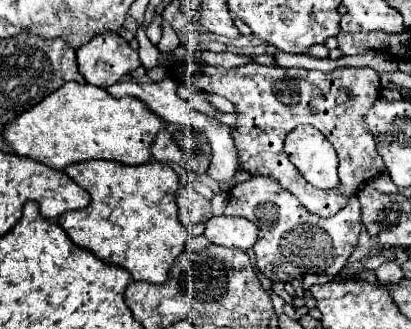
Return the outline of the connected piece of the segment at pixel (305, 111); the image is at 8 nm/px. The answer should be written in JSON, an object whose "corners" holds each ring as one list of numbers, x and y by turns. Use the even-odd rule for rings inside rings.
{"corners":[[248,63,232,69,212,65,174,65,174,71,178,73,178,77,182,77,178,81,188,81,194,83,200,91,226,97,236,107,236,115,246,117,240,119,240,123,232,125,232,131,240,135,250,135,250,145,236,145,240,153,240,169,254,177,274,177,286,191,296,195,296,199,310,213,316,213,320,217,336,215,342,207,348,205,348,199,352,195,358,195,362,185,366,185,370,179,378,177,384,171,384,161,382,157,378,157,374,137,370,137,364,119,366,109,370,109,370,105,380,97,380,77,374,69,342,67,330,73,322,73],[340,87,350,93,350,99,346,103,338,103,336,99],[302,123,314,125,330,143,334,143,340,161,340,185,336,189,312,187,298,171,294,171,294,165,290,165,284,153,284,137]]}

